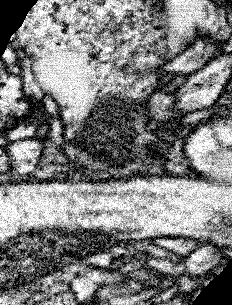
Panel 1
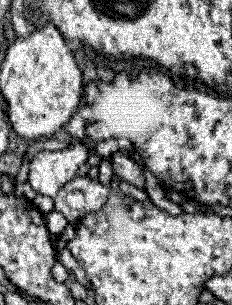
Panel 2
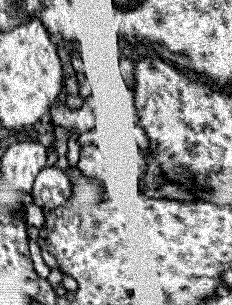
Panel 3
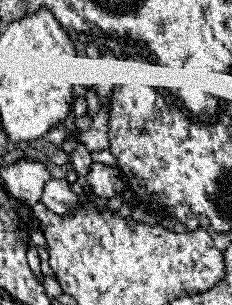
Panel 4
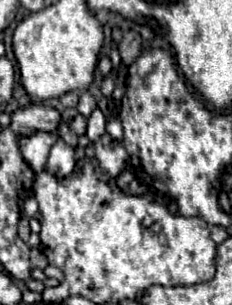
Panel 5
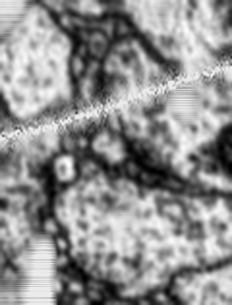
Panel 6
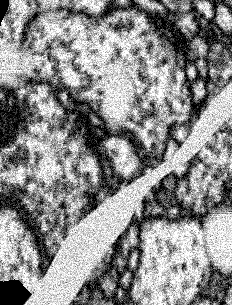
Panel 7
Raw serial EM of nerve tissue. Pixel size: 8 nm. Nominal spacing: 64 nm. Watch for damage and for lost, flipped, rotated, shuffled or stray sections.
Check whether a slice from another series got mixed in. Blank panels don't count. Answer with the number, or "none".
1

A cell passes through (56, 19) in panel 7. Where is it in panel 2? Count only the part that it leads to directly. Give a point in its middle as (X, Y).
(153, 267)

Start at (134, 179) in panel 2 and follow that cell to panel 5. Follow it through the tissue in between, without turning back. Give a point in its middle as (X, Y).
(112, 155)

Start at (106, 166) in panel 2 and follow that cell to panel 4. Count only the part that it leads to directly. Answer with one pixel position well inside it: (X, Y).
(81, 160)

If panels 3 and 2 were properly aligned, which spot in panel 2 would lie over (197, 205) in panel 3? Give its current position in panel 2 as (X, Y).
(183, 213)

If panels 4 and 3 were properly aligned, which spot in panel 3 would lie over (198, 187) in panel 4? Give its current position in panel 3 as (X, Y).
(228, 152)

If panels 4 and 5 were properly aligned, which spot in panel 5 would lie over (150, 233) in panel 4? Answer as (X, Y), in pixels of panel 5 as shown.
(150, 216)

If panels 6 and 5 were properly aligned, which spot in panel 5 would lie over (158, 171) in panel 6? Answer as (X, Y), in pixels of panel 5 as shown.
(148, 181)

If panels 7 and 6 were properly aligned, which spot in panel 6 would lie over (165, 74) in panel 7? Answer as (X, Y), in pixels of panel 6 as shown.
(90, 236)

